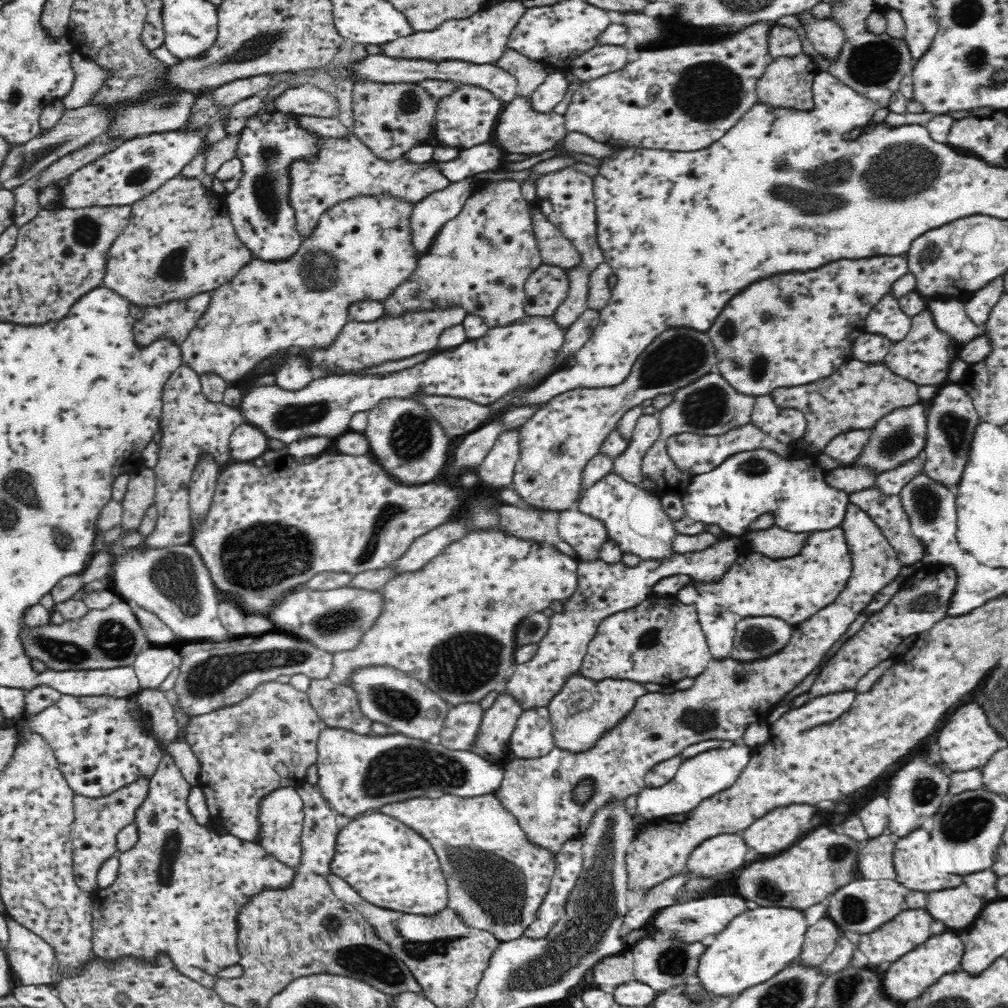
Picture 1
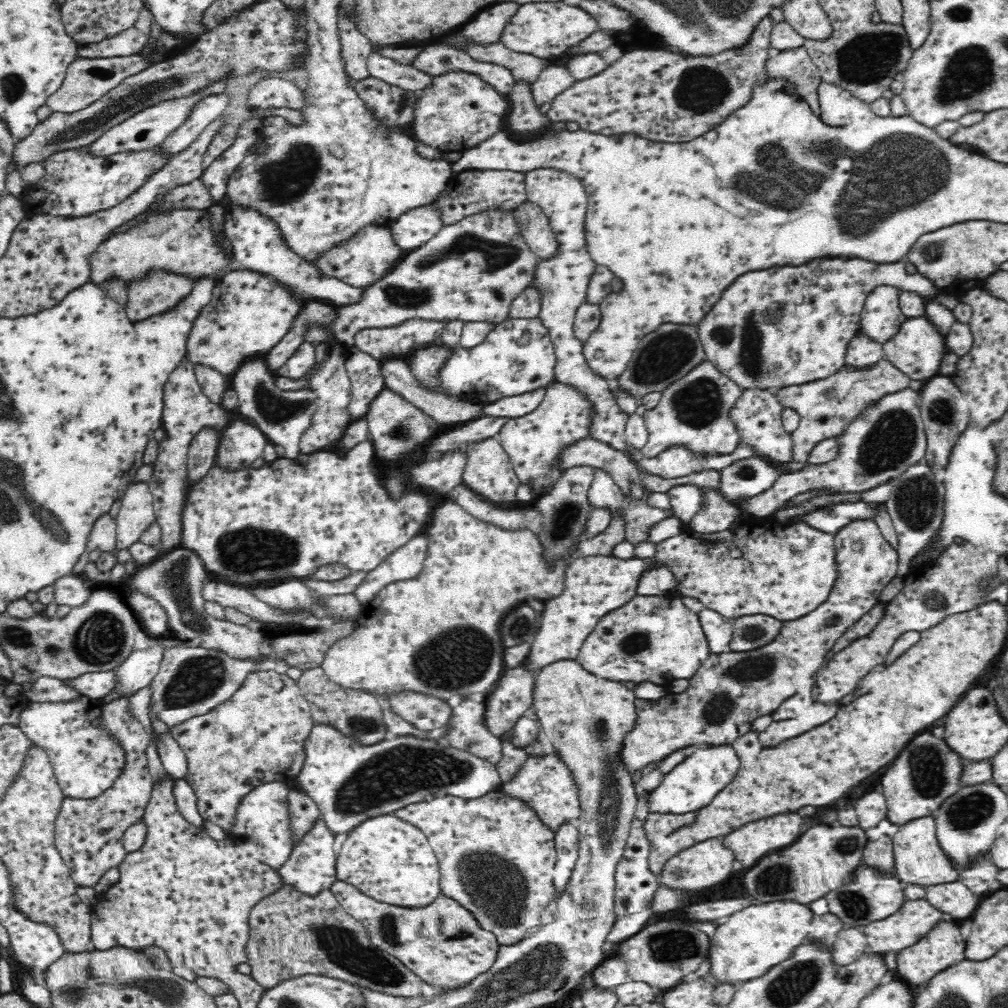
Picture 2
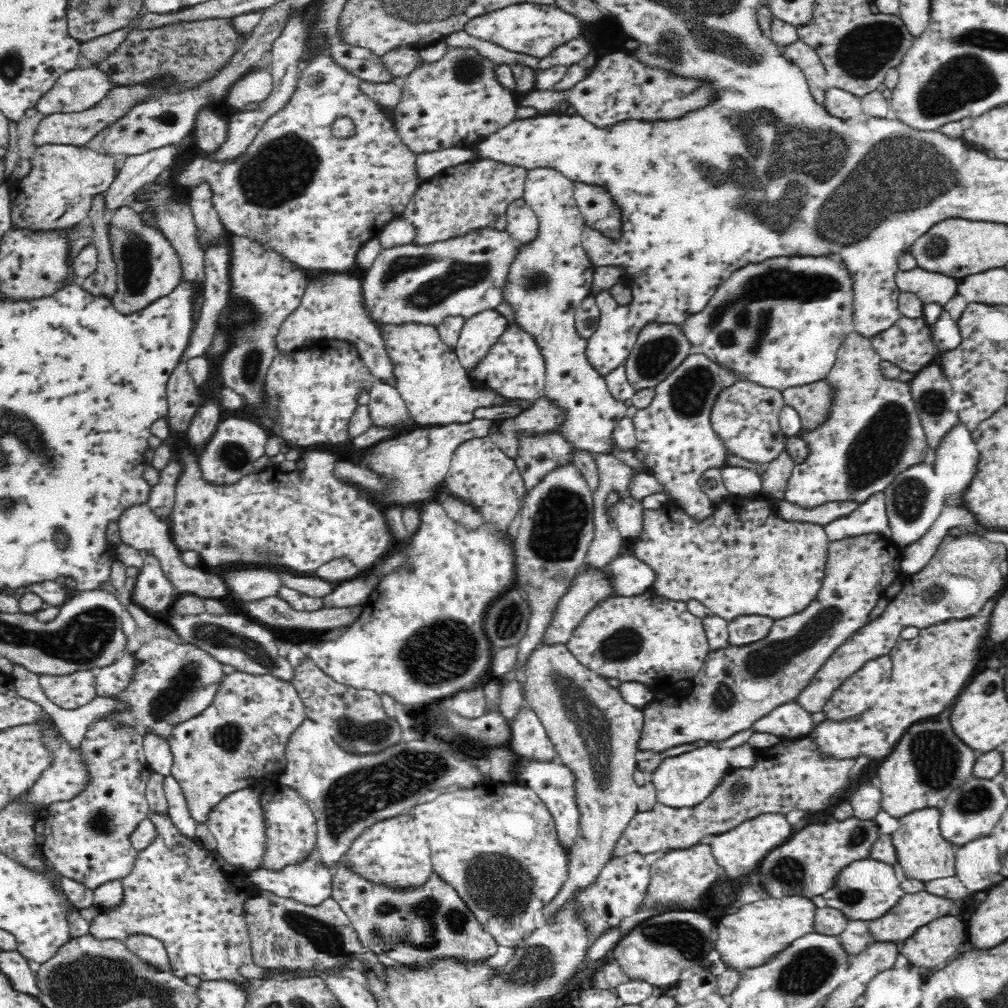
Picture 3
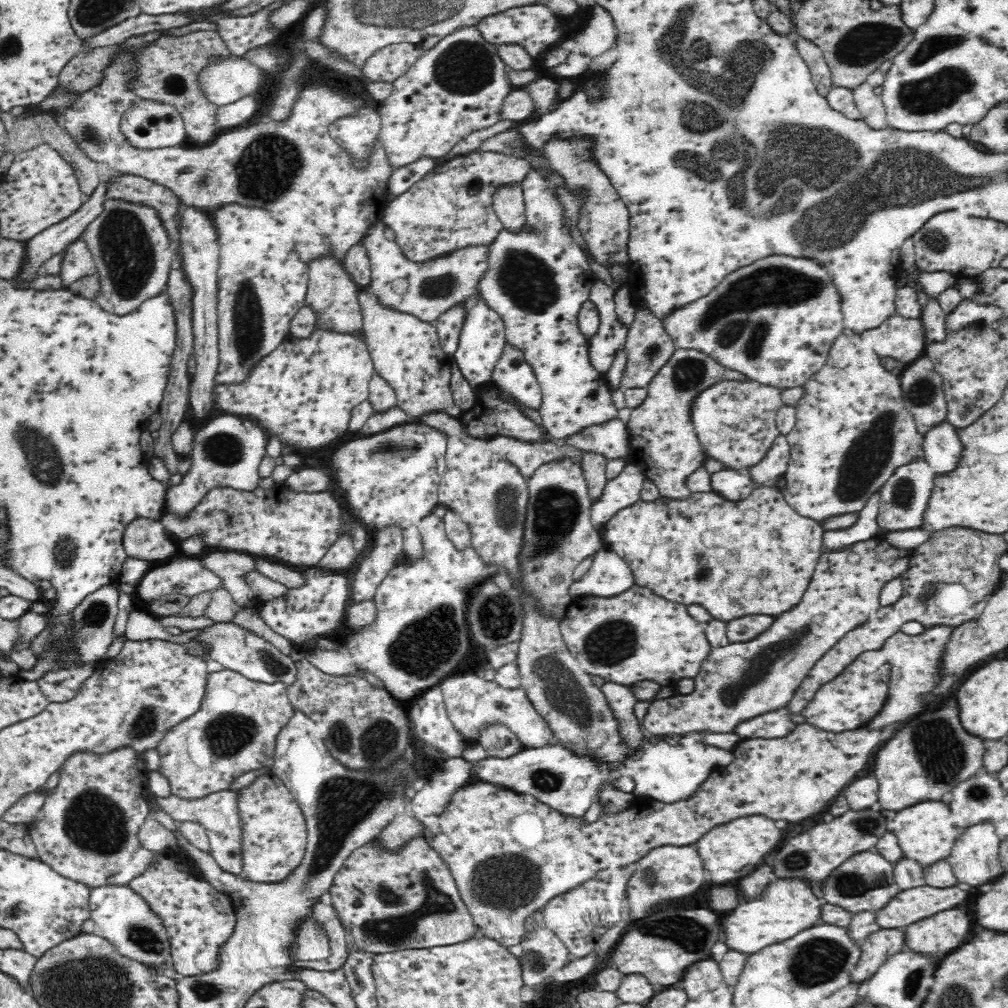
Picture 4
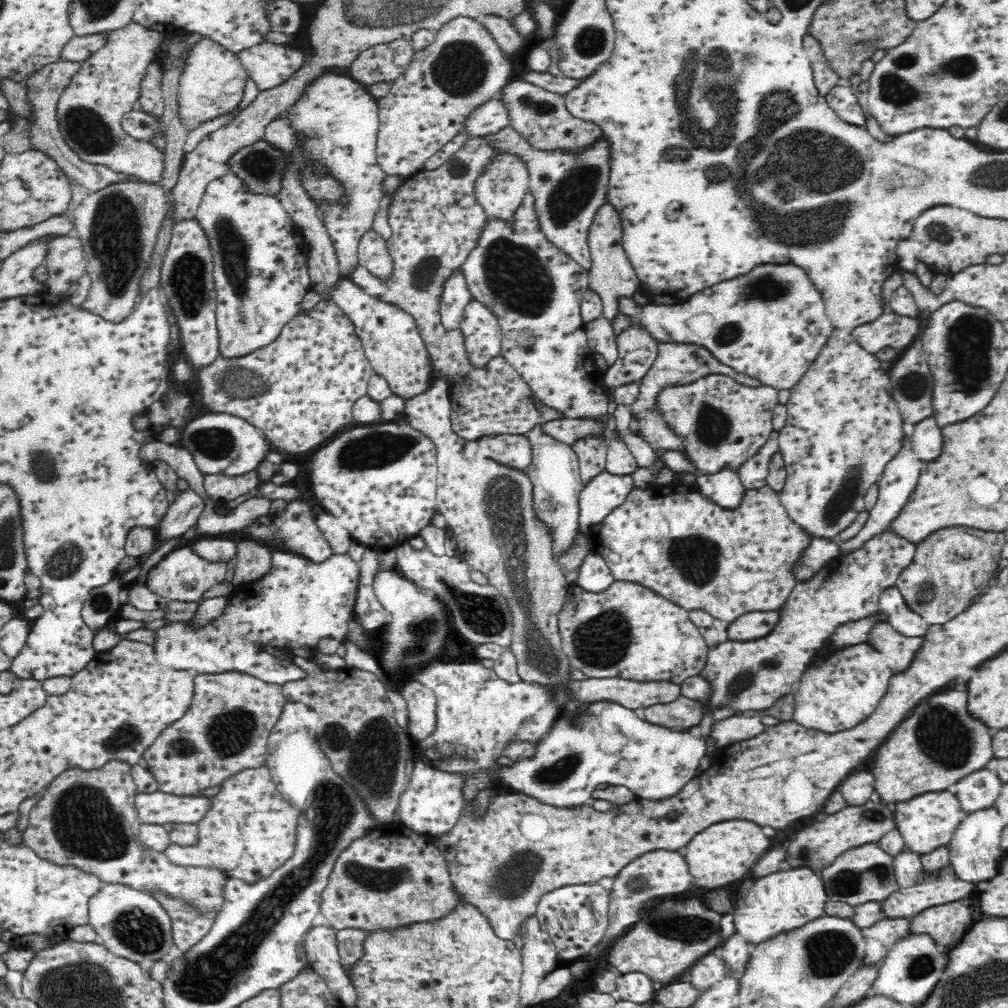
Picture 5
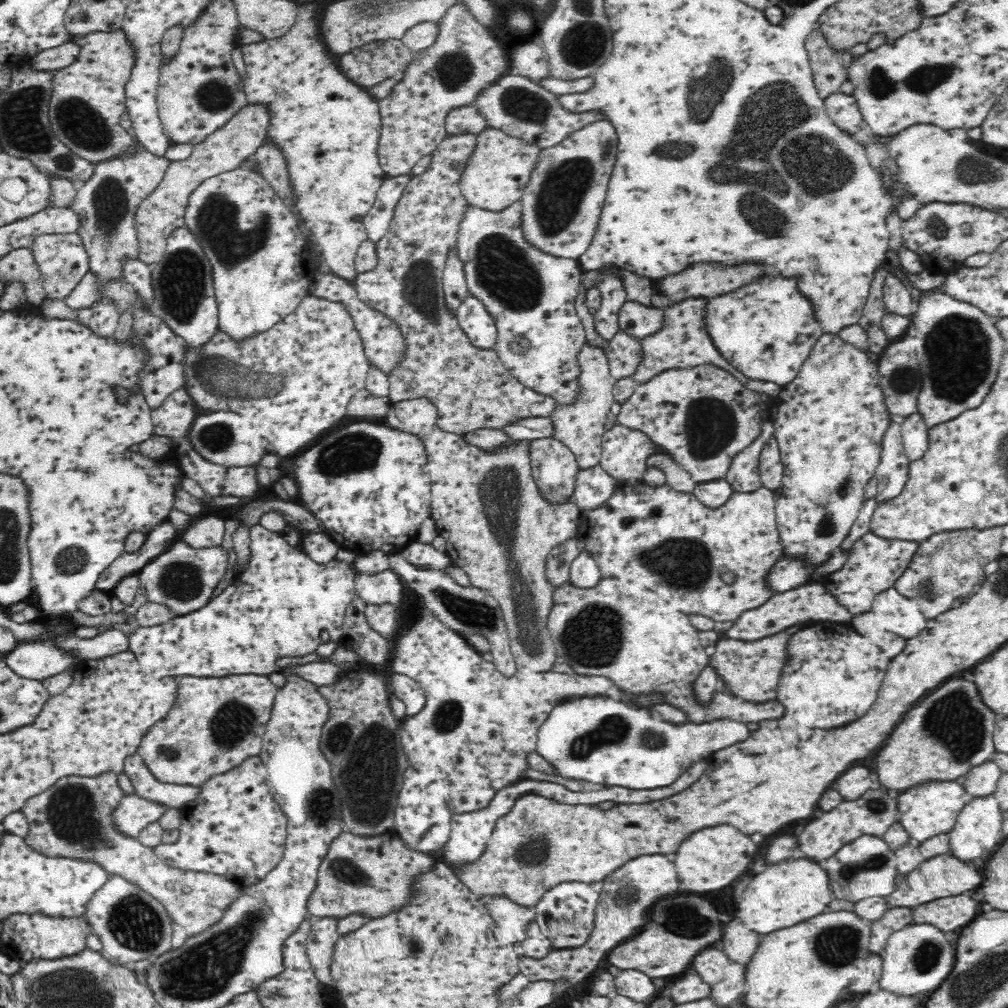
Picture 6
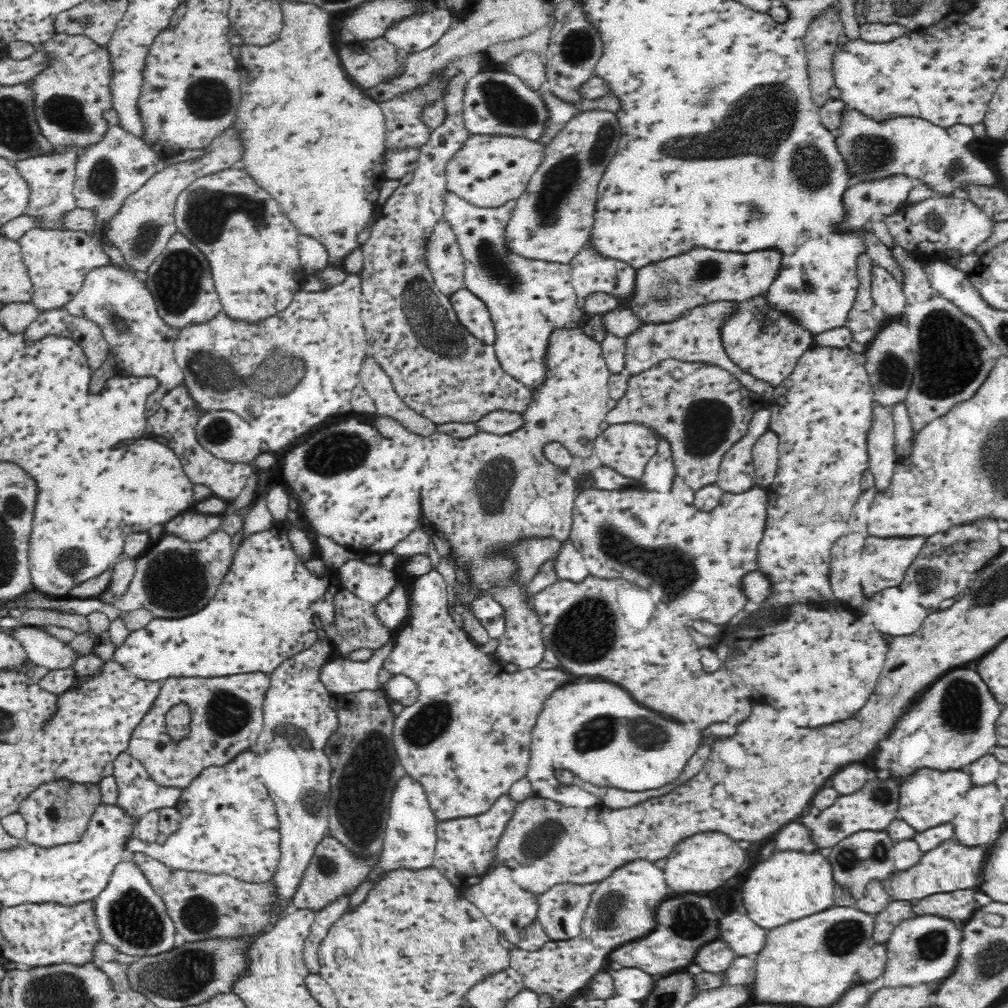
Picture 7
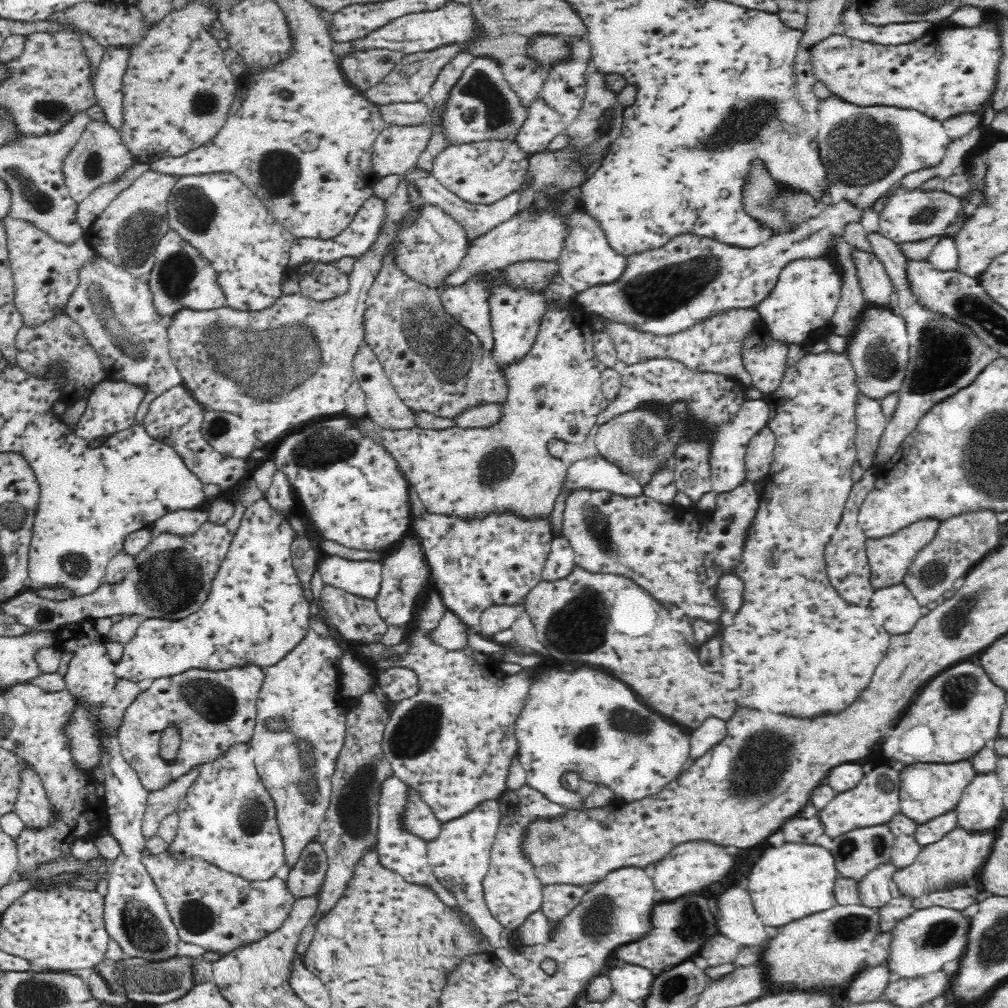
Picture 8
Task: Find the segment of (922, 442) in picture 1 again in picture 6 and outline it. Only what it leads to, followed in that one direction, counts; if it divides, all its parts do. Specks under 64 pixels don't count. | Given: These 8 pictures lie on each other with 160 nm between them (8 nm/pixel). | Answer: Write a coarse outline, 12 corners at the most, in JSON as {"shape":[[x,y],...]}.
{"shape":[[824,333],[782,386],[782,557],[814,573],[865,501],[889,412]]}

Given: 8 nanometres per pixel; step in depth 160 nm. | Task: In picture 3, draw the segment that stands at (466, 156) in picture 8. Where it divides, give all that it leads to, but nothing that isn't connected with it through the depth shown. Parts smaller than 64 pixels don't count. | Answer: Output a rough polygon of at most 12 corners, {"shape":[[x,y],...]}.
{"shape":[[523,197],[505,210],[505,232],[530,242],[538,219]]}

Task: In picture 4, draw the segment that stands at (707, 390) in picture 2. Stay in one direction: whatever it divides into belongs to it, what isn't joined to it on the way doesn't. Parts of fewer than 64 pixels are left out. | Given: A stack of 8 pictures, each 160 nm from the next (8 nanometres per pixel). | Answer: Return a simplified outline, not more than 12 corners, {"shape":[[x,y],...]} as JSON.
{"shape":[[675,348],[631,409],[628,462],[659,494],[685,497],[706,462],[689,402],[719,380],[749,380]]}

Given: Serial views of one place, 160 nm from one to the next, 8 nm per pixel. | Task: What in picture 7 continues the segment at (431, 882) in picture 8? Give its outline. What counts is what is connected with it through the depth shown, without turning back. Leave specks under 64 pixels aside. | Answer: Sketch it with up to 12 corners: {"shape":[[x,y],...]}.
{"shape":[[406,774],[393,788],[370,886],[433,866],[438,820]]}

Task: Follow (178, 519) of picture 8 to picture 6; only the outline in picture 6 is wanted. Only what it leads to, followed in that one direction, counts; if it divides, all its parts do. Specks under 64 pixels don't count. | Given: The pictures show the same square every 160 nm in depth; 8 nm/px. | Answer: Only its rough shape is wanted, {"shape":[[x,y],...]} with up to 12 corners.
{"shape":[[196,516],[178,538],[194,548],[221,545],[224,522]]}

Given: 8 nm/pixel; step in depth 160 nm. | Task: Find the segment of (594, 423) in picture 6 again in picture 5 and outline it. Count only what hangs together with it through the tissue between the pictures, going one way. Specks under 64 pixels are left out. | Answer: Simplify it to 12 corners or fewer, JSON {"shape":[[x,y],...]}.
{"shape":[[606,433],[572,441],[583,483],[605,470]]}

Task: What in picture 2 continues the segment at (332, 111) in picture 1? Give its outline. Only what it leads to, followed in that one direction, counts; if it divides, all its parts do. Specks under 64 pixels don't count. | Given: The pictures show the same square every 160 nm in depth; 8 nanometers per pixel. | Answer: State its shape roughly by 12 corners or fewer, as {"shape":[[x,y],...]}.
{"shape":[[264,78],[250,88],[248,108],[300,110],[302,89]]}

